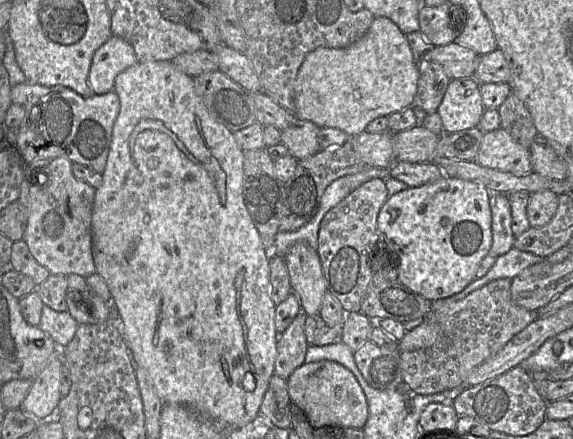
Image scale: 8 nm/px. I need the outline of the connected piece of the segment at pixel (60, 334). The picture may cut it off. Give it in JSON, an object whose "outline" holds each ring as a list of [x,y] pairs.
{"outline":[[[43,305],[41,319],[38,328],[47,334],[57,345],[65,348],[73,339],[78,323],[66,312],[56,312]]]}

